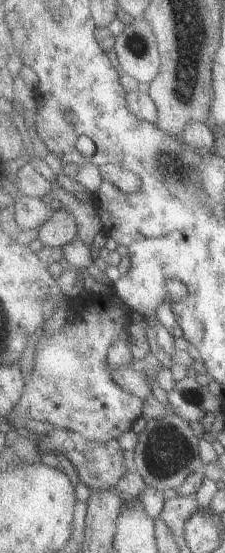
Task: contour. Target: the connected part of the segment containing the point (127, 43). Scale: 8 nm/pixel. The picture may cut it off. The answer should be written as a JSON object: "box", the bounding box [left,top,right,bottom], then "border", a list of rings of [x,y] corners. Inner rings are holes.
{"box":[116,16,162,83],"border":[[[143,16],[134,19],[125,32],[116,37],[119,69],[141,83],[150,83],[161,74],[162,54],[151,22]]]}

